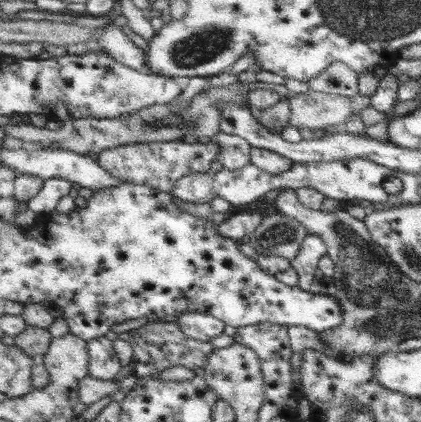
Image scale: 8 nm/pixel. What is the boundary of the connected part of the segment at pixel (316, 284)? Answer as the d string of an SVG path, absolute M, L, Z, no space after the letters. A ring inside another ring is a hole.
M310 234L306 238L298 257L292 262L299 273L300 286L304 291L331 297L337 296L337 284L327 281L329 277L320 269L321 261L328 254L329 247L319 235Z

